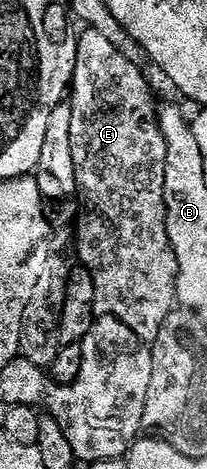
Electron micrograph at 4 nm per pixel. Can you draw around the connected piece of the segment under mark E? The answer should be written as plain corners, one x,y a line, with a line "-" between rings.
86,28
77,39
77,58
73,84
67,97
71,155
75,158
77,188
80,190
76,260
93,276
95,283
94,318
114,317
123,322
139,339
152,343
159,327
171,315
177,300
179,263
167,235
165,214
165,164
167,143
163,139
159,101
149,90
142,66
133,65
99,31

